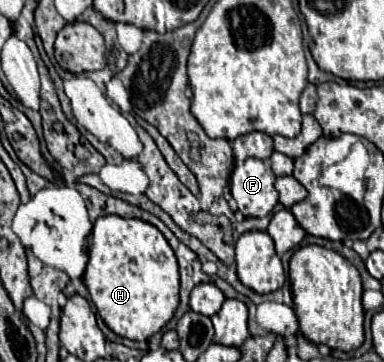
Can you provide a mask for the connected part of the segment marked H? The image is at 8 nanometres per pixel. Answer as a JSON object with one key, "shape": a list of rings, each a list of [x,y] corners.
{"shape":[[[100,216],[94,222],[84,284],[104,324],[114,334],[136,342],[160,332],[180,304],[180,274],[174,250],[158,228],[136,218]]]}

